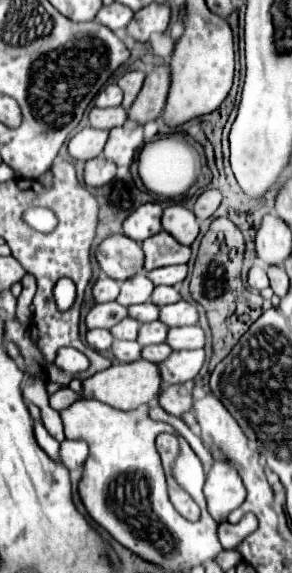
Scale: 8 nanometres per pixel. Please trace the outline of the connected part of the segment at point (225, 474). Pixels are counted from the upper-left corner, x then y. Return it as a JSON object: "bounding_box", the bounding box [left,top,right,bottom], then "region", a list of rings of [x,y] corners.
{"bounding_box":[204,460,246,520],"region":[[[218,460],[208,472],[204,496],[210,516],[214,516],[214,520],[226,520],[228,514],[244,502],[246,488],[238,472],[230,468],[230,464],[226,464],[224,460]]]}

